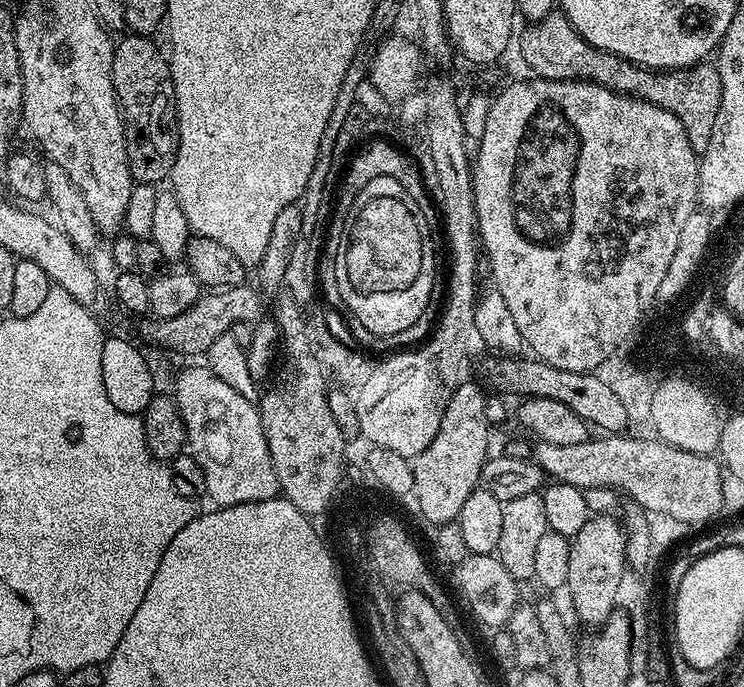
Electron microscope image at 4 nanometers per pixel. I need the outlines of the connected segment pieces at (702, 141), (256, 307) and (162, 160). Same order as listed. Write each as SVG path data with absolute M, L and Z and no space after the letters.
M553 14L529 23L520 40L520 56L528 63L533 77L541 80L591 80L606 90L614 90L623 96L633 96L670 110L674 118L682 122L690 146L701 154L714 134L714 122L722 102L722 82L715 63L701 62L690 68L653 70L635 64L595 48L562 14Z
M237 286L223 290L208 290L194 302L189 309L183 310L176 317L166 317L159 323L148 324L144 332L156 344L169 348L172 352L185 352L188 356L198 357L213 345L224 333L229 333L236 322L258 319L265 315L265 297L255 287Z
M133 34L125 37L112 49L112 81L124 117L128 165L133 181L156 184L169 179L180 141L172 66L169 57L165 53L163 56L149 37Z

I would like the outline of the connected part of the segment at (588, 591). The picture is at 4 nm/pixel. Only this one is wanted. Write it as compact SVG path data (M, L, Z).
M608 516L589 518L586 526L578 530L577 536L571 537L572 561L570 562L570 574L566 585L566 593L572 599L572 608L576 616L584 624L604 625L611 612L617 611L617 600L620 596L620 576L625 567L625 558L629 546L629 538L626 529L619 519L611 520Z

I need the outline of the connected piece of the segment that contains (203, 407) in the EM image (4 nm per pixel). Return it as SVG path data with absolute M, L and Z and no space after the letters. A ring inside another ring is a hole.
M207 366L184 368L176 376L174 391L176 408L184 419L186 448L196 460L204 475L203 491L213 500L213 505L229 508L235 504L272 502L281 495L278 476L271 462L270 446L263 433L260 409L249 397L239 393L216 377Z

